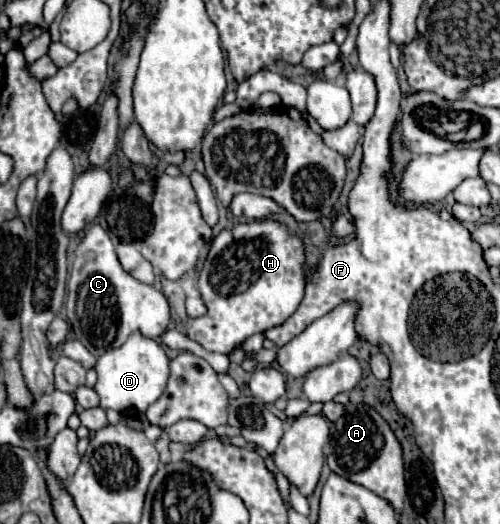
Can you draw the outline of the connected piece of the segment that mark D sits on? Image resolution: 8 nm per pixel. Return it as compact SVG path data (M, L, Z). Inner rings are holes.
M134 332L120 348L108 350L102 354L94 366L98 374L98 382L94 390L100 396L100 406L102 408L114 408L118 412L136 408L138 412L146 412L150 404L154 404L160 394L164 392L164 386L170 376L168 368L170 360L162 348L160 342L142 336L140 332Z

